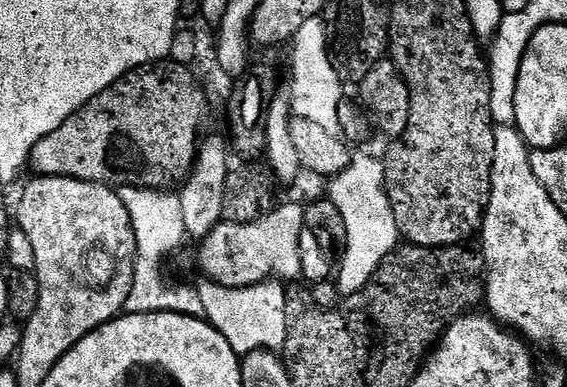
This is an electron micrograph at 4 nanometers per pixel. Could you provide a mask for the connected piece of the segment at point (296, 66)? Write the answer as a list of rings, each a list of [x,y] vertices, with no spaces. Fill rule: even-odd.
[[[324,19],[308,20],[298,30],[291,41],[293,47],[293,92],[291,91],[291,112],[293,116],[302,116],[323,130],[337,134],[339,126],[339,105],[343,102],[341,88],[343,82],[335,74],[329,61],[329,43],[325,37]]]

